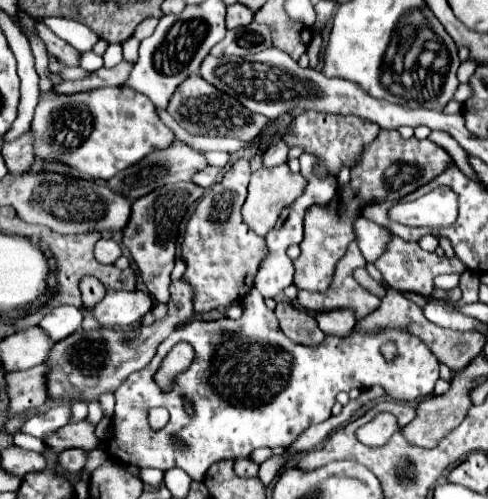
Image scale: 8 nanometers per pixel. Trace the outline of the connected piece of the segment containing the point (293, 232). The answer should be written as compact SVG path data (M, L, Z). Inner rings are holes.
M303 153L299 161L301 175L309 185L293 205L281 211L277 225L265 235L269 255L261 263L255 279L259 293L251 289L251 293L245 295L243 315L237 321L227 317L219 321L193 319L177 327L159 345L153 361L145 369L131 373L115 391L113 437L107 443L115 461L161 471L179 467L187 471L191 479L203 481L207 469L221 459L249 457L257 447L291 447L309 425L331 417L331 407L339 391L349 393L351 389L379 385L397 401L417 401L433 391L439 379L439 361L419 337L403 329L355 329L343 337L325 335L319 345L301 345L281 331L275 313L267 309L263 297L277 297L293 283L295 269L287 257L287 247L303 241L305 211L311 205L327 205L337 192L337 177L313 173L321 163L317 157ZM179 341L193 345L195 359L189 369L177 375L171 391L163 391L153 377L165 355ZM385 341L395 341L399 349L399 357L393 363L387 363L379 353ZM183 397L195 405L195 417L183 411ZM153 407L165 407L171 415L169 423L159 431L151 431L147 423L149 409Z

